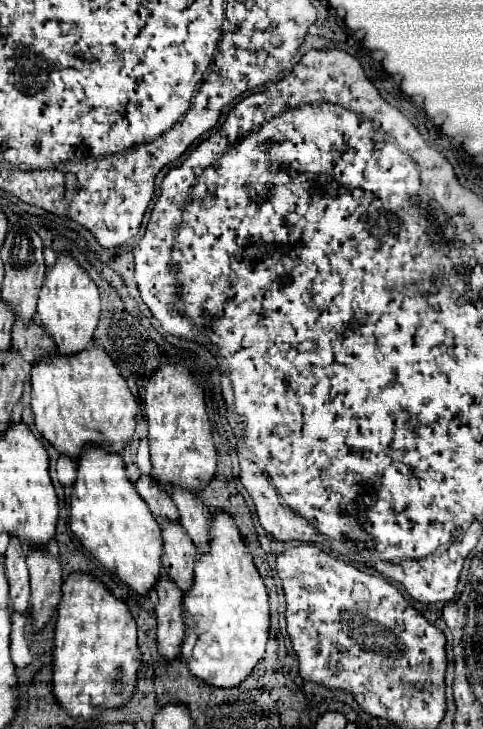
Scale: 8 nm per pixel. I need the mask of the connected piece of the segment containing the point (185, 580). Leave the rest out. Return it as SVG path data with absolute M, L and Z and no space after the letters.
M158 520L164 536L164 556L162 566L168 578L186 594L194 582L194 562L198 548L178 522Z

